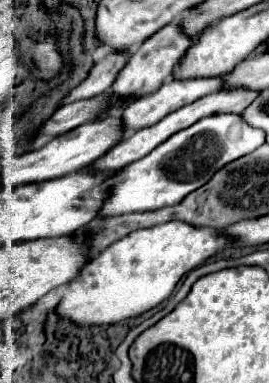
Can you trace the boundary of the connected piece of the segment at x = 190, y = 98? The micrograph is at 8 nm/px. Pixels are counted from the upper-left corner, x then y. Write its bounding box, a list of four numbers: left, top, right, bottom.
[123,78,223,130]

